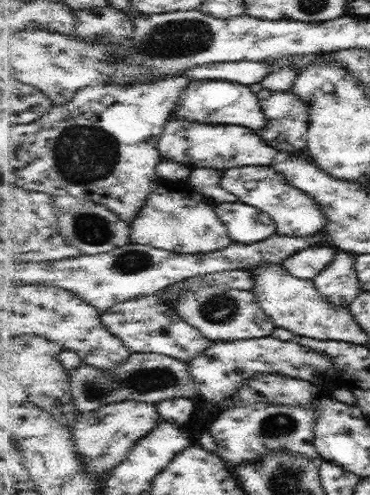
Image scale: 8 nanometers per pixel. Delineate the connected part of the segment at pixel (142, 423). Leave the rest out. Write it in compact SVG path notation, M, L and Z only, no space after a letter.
M132 400L112 403L102 407L100 411L88 411L80 415L73 433L88 471L102 475L118 468L128 459L138 442L160 426L162 419L158 405Z

